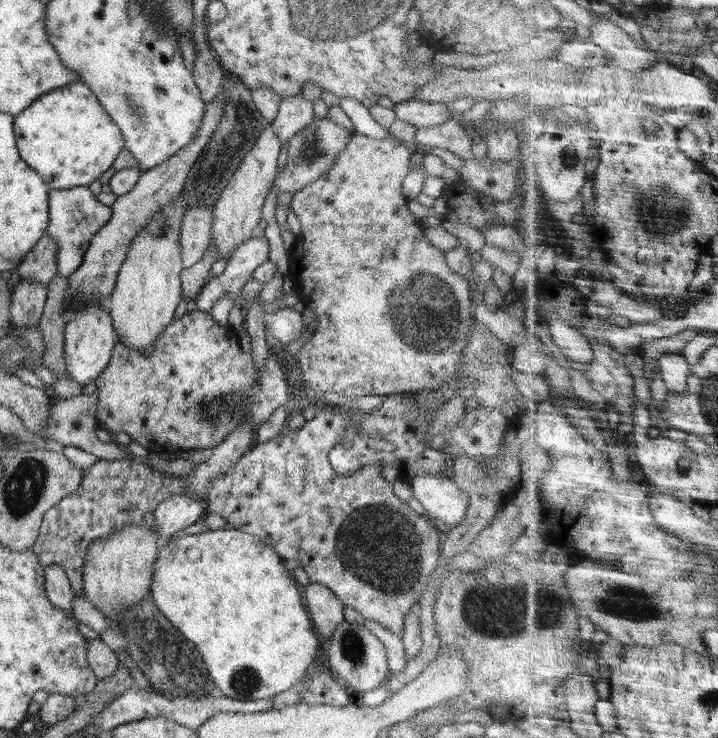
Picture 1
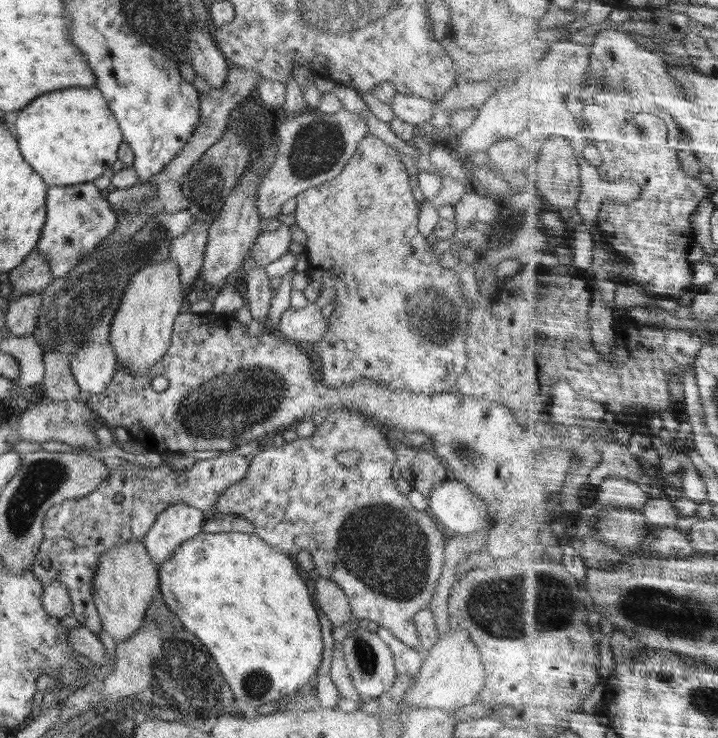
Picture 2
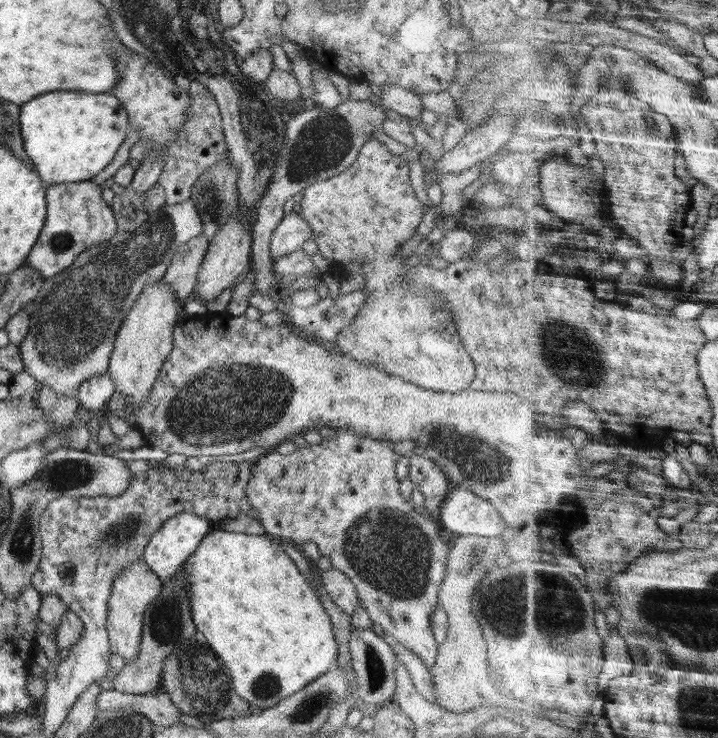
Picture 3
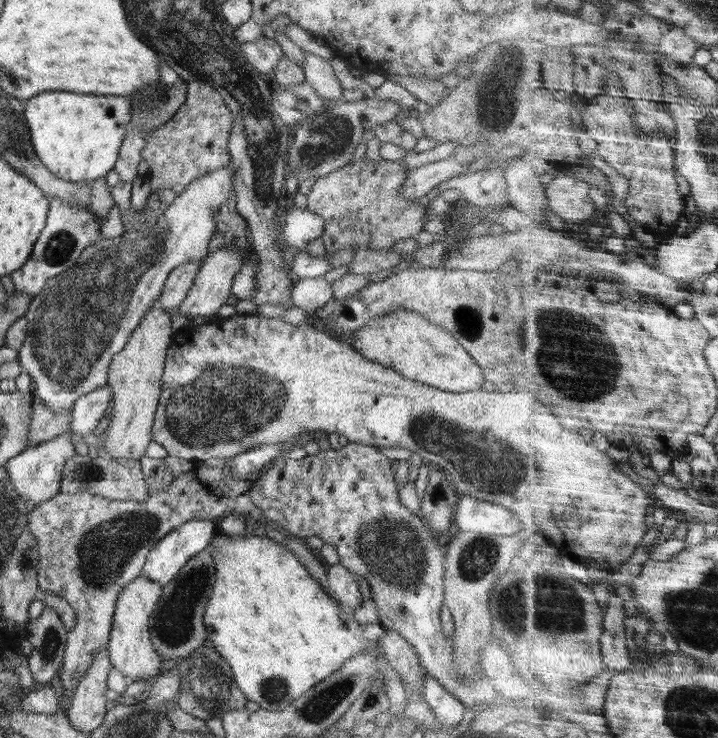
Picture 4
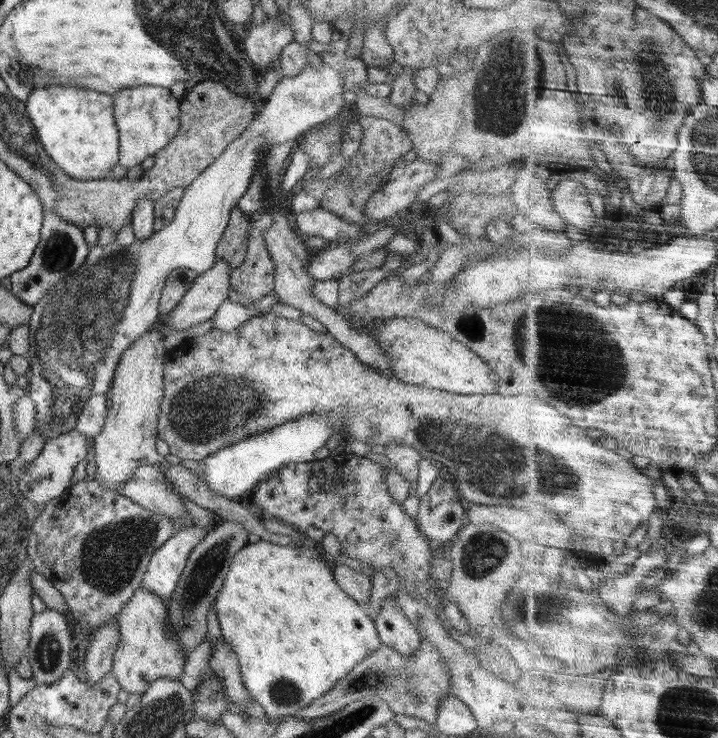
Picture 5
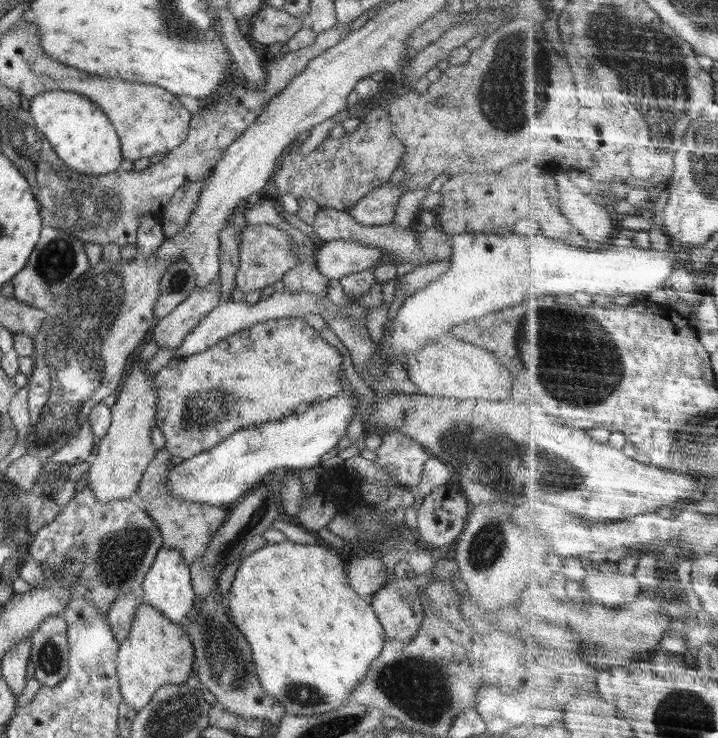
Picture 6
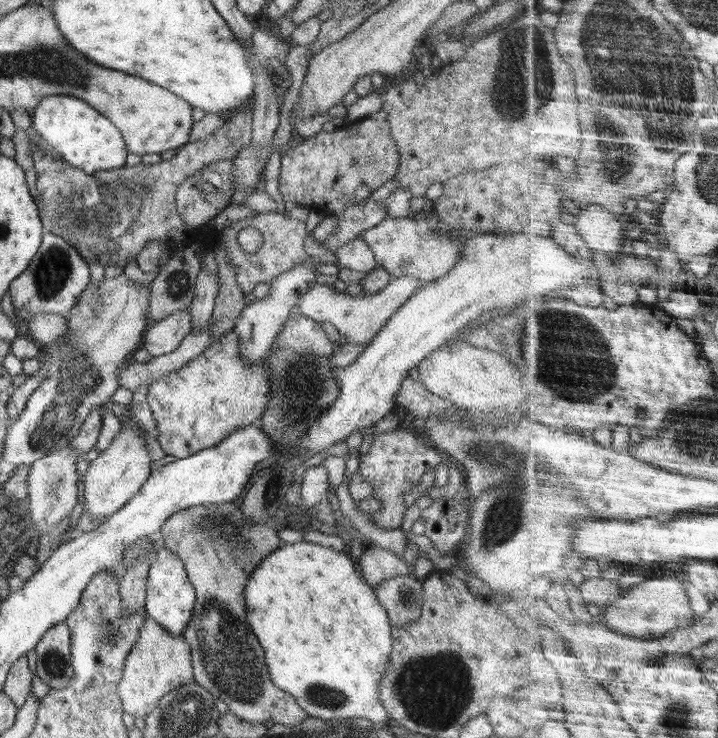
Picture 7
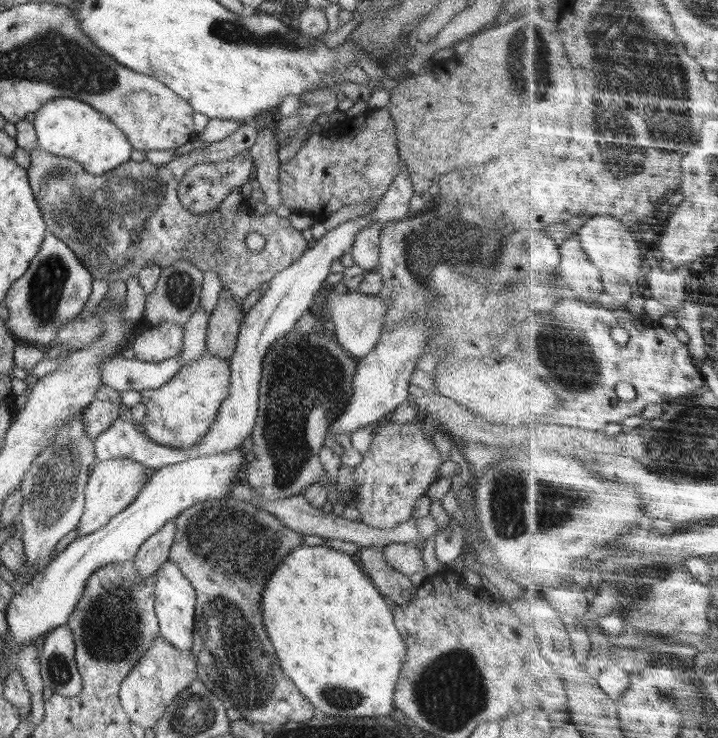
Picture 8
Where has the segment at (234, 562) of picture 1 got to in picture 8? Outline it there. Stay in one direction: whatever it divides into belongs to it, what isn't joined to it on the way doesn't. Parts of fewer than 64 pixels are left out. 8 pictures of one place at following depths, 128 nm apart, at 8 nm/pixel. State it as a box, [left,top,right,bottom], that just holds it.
[262,544,405,718]

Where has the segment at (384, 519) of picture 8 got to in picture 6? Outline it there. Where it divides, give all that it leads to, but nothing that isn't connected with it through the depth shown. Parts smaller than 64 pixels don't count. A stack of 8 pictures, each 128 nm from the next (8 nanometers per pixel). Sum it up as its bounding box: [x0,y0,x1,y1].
[375,431,432,489]

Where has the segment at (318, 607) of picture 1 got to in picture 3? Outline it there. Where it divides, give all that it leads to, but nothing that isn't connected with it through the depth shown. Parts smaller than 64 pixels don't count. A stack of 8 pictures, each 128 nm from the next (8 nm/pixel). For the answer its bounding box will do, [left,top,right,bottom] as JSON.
[321,569,358,615]

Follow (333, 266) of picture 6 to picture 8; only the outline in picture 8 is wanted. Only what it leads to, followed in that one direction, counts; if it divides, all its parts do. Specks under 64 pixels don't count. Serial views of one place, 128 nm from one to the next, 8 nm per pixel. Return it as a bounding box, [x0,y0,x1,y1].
[350,222,384,272]

